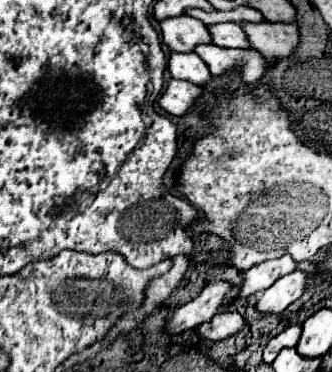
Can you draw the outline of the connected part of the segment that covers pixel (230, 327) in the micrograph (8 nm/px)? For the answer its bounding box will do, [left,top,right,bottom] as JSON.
[193,311,245,341]

